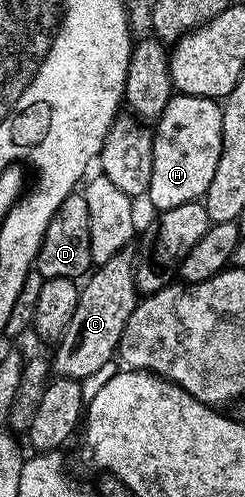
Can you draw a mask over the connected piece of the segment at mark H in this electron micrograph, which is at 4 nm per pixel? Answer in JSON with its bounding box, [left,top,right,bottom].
[145,95,222,212]

